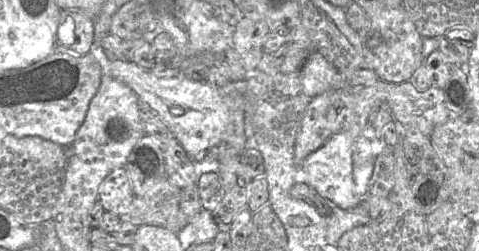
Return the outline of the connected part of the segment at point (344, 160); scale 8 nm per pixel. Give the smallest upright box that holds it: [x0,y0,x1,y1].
[298,130,362,210]

